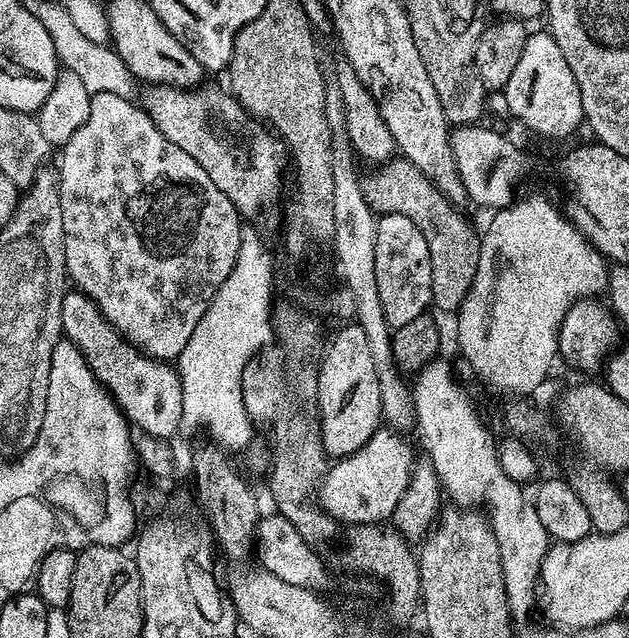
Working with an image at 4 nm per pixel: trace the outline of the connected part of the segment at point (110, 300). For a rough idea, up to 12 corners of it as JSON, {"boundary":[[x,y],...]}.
{"boundary":[[144,107],[60,149],[68,279],[154,360],[195,334],[243,217]]}

